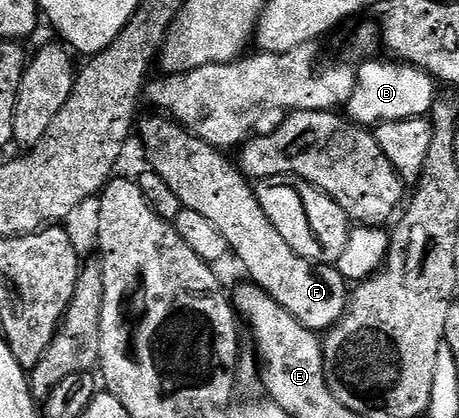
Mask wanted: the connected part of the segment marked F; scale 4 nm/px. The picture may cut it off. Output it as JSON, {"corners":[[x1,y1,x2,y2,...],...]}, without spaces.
{"corners":[[163,114,152,115,156,116,148,116,145,120,143,117,139,121,138,136,140,132,144,152,152,163,149,164,151,171,157,172,162,182,166,182,166,186,170,186,170,190,178,194,181,209,202,214,202,218,206,218,208,226,216,231,216,235,227,242,231,255,234,254,240,259,241,266,248,271,247,279,262,290,266,290,266,294,270,294,270,298,274,298,274,302,278,302,278,306,285,308,291,316,298,318,302,326,306,326,314,333,324,334,344,319,344,313,348,311,350,303,350,284,345,280,339,267,331,264,313,264,311,260,294,254,294,250,286,246,286,238,282,238,282,234,274,230,274,222,266,218,266,210,262,210,258,202,255,187,233,161,231,164,224,157,227,155,221,149,212,148,206,142,202,142,202,138,188,132,175,120]]}

